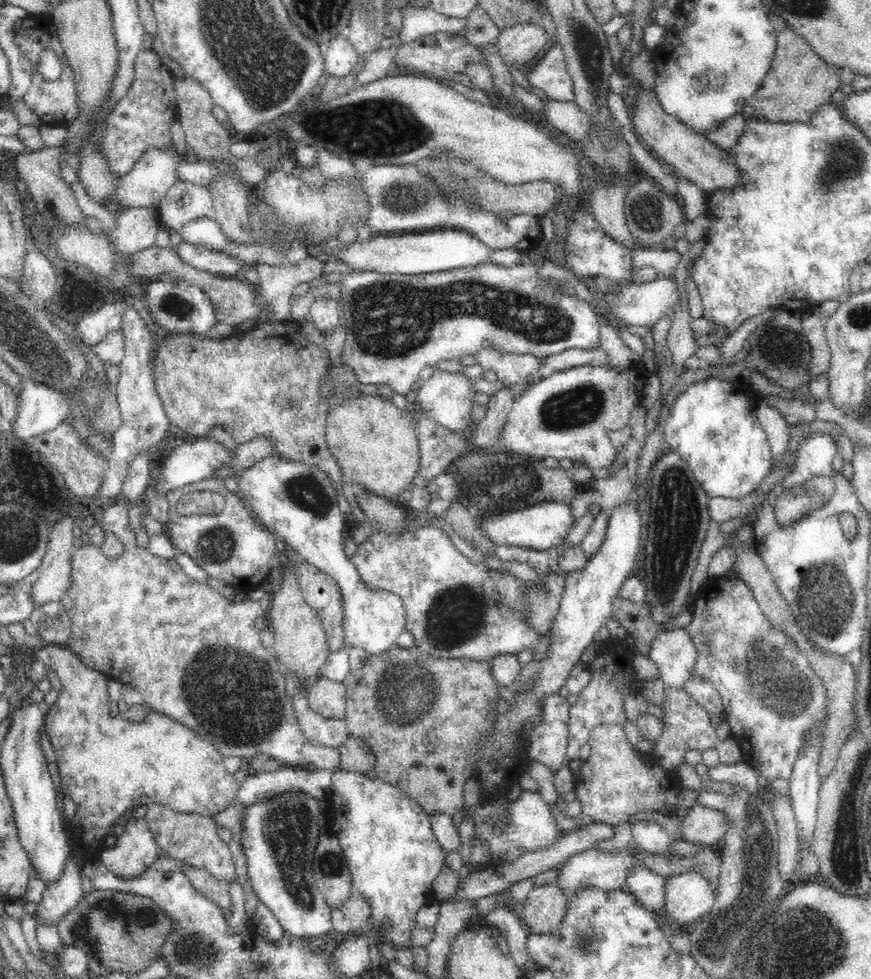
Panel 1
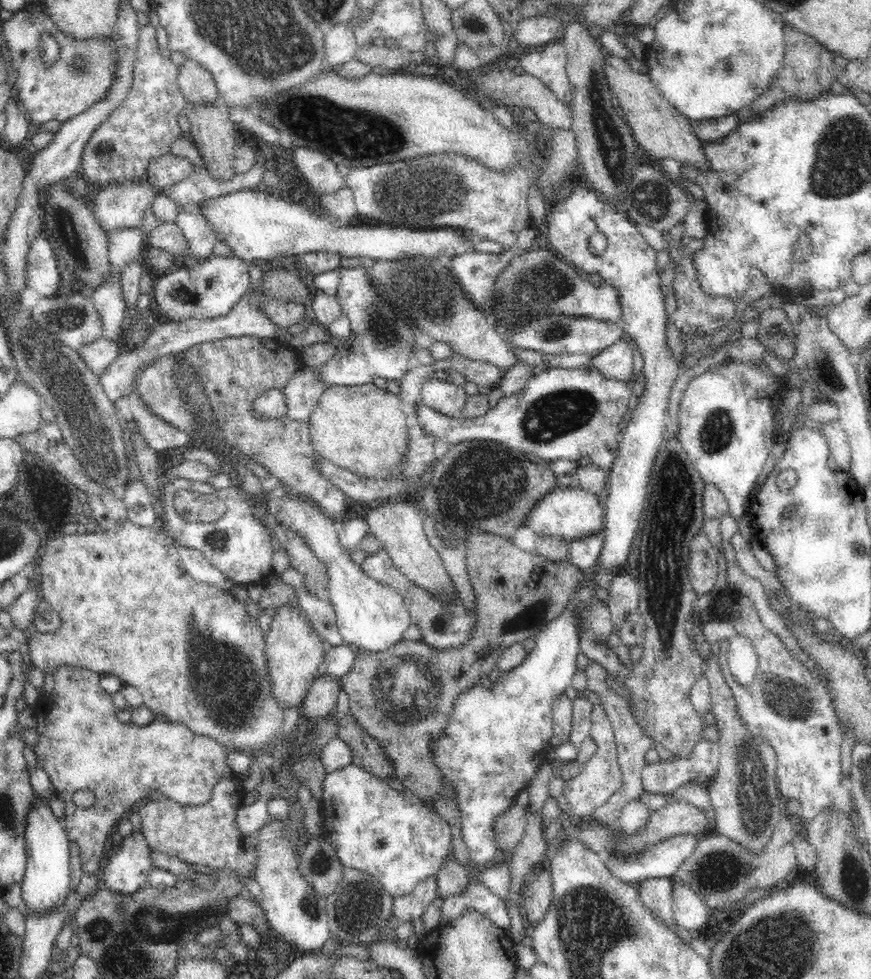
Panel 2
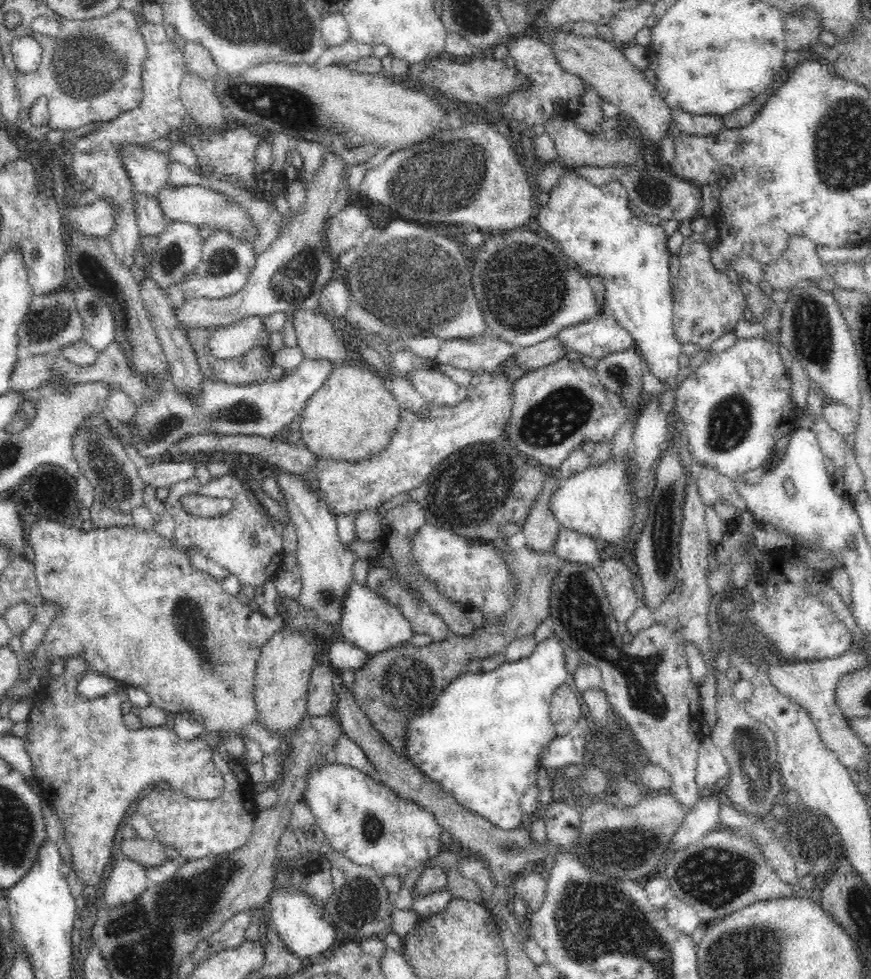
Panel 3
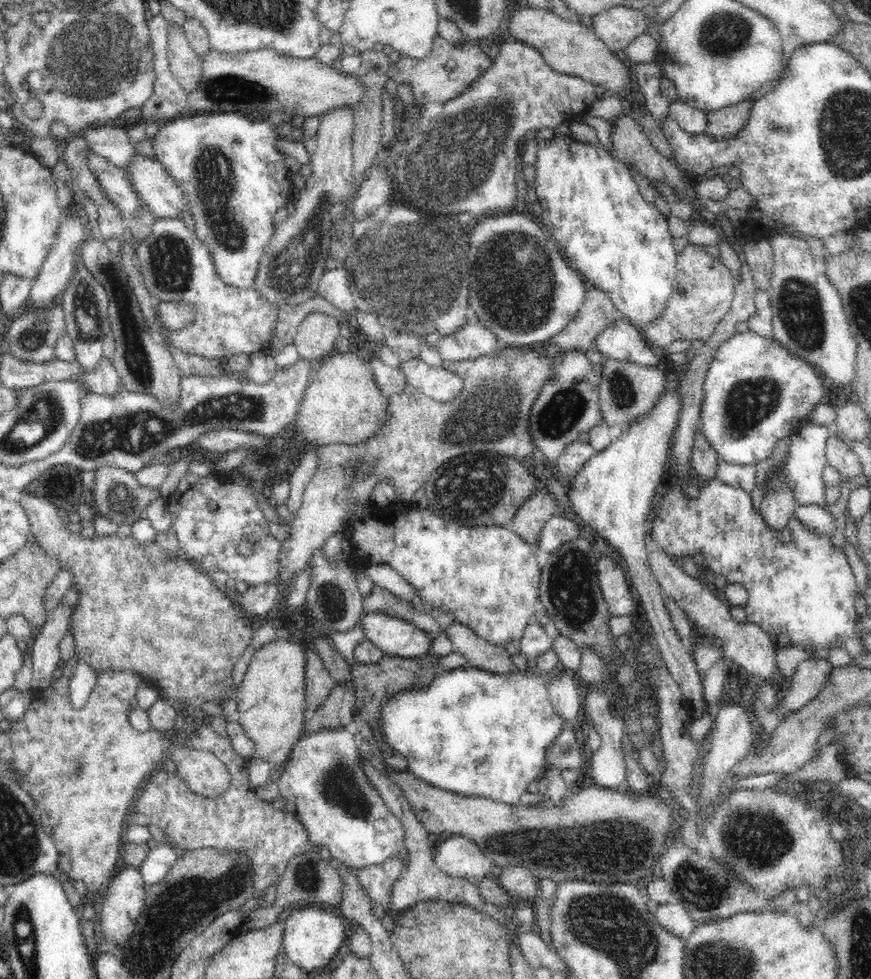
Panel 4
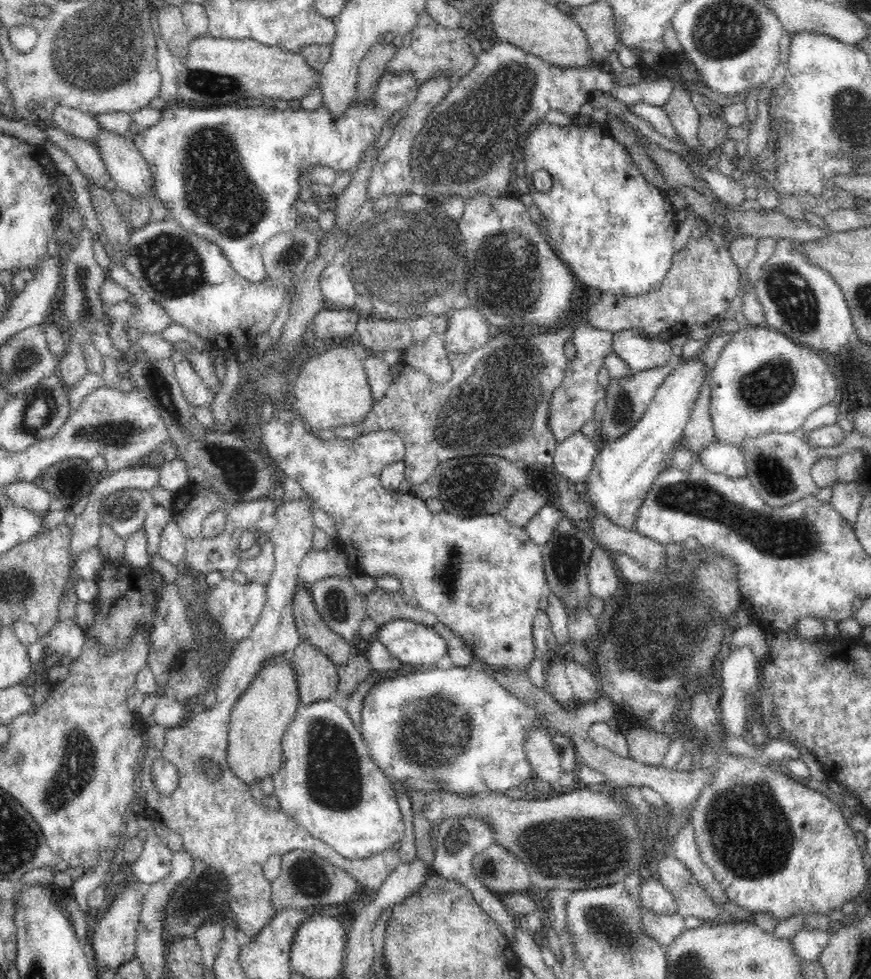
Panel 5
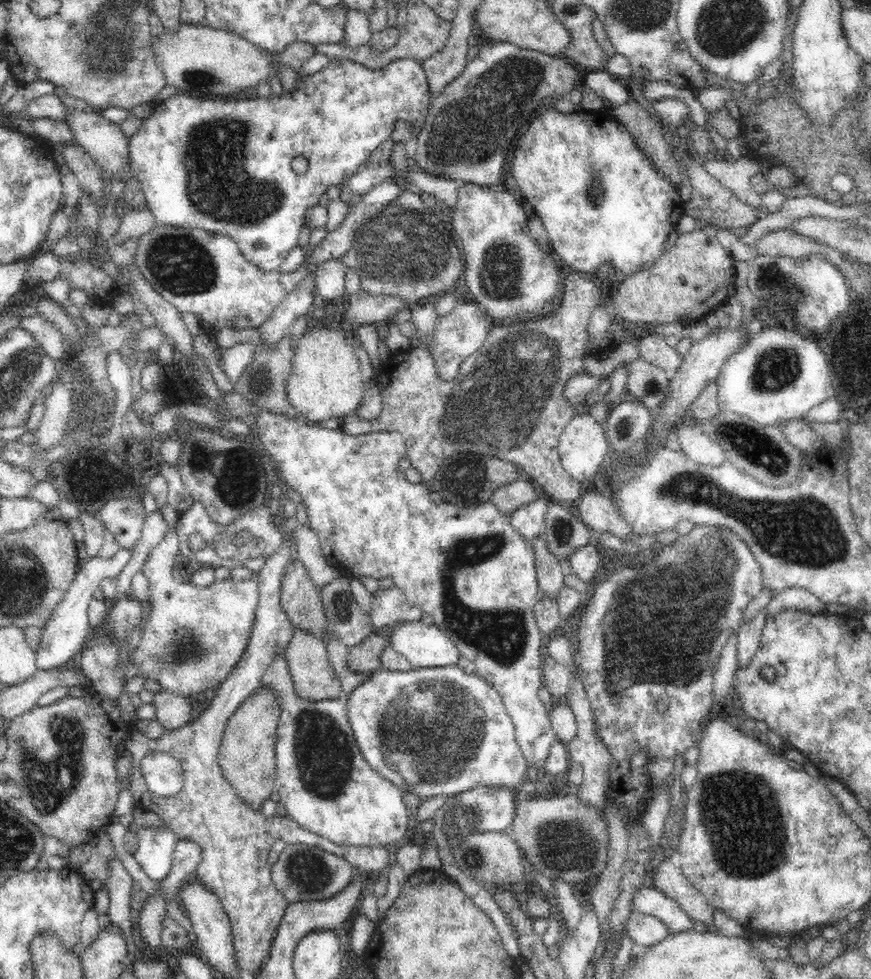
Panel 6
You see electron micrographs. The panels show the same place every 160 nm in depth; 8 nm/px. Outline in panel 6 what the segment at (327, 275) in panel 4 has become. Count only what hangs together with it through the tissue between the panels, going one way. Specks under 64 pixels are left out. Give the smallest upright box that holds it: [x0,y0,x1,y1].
[314,259,346,304]

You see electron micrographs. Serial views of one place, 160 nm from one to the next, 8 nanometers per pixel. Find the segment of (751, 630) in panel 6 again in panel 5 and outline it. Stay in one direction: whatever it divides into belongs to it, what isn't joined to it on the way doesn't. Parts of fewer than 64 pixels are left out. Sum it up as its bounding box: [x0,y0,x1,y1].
[719,645,759,740]

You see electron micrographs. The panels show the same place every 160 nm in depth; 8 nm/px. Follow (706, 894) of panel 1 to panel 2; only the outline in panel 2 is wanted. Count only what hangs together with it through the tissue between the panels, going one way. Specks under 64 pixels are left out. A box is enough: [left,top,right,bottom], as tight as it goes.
[672,883,710,934]

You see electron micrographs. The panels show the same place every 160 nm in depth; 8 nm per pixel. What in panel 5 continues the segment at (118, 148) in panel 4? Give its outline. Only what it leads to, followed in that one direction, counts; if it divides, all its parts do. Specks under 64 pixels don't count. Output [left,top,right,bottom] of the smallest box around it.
[53,104,103,142]

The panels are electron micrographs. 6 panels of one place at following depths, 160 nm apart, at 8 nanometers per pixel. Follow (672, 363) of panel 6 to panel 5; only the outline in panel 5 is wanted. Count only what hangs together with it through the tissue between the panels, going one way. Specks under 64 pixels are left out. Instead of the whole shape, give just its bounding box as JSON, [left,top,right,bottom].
[612,329,673,372]

